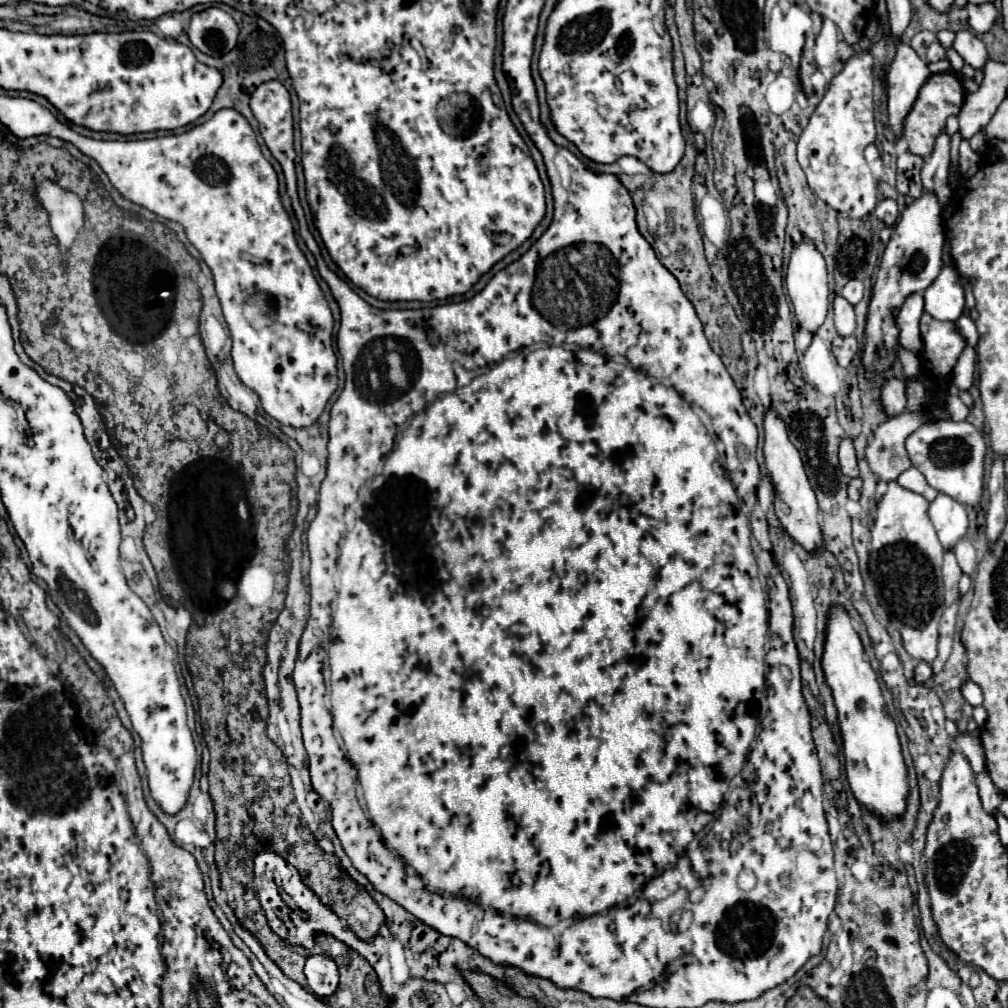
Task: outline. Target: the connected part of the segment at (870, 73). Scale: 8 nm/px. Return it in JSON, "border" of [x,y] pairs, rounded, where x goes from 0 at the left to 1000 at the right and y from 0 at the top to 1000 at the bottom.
{"border":[[[863,51],[847,53],[804,116],[792,140],[792,162],[806,189],[833,213],[853,217],[865,211],[871,197],[869,178],[857,158],[857,148],[869,140],[867,122],[867,57]]]}

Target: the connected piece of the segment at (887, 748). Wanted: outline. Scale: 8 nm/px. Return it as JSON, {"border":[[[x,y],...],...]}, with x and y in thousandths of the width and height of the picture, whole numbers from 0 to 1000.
{"border":[[[825,600],[821,606],[815,664],[831,703],[839,751],[837,761],[851,797],[875,813],[893,811],[899,803],[901,779],[889,717],[879,705],[869,668],[857,654],[857,640],[845,622],[841,606],[835,600]]]}

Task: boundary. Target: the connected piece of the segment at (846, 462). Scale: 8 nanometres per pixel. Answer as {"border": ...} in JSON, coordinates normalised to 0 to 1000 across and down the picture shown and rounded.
{"border":[[[837,436],[833,439],[833,463],[837,471],[851,473],[851,459],[849,459],[849,447],[845,441],[845,436]]]}

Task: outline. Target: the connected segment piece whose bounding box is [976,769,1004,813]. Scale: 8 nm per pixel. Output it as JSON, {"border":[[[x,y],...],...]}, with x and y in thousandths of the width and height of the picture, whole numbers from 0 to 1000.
{"border":[[[976,763],[974,767],[970,767],[968,771],[970,775],[970,783],[972,783],[972,793],[974,793],[974,801],[980,805],[980,807],[986,807],[986,803],[992,799],[992,795],[996,793],[994,785],[986,779],[986,775],[982,773],[982,767],[980,763]]]}

